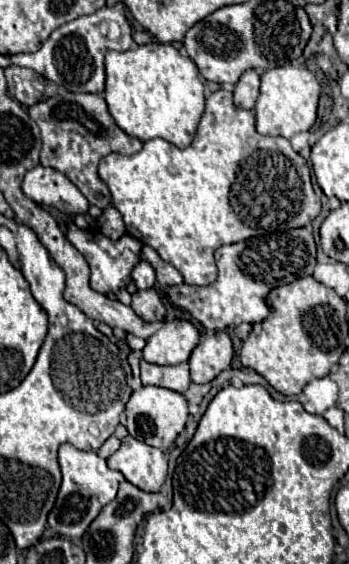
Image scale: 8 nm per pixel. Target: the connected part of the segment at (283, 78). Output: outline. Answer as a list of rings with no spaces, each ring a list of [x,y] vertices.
[[[282,65],[262,73],[260,97],[256,101],[256,129],[262,135],[282,135],[290,139],[294,133],[308,131],[316,121],[316,107],[320,97],[320,83],[314,73],[304,67]]]

